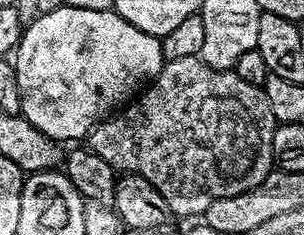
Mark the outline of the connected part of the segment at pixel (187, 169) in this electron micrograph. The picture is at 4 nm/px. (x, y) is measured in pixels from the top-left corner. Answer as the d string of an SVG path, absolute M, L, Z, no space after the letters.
M202 57L186 58L167 62L163 71L156 76L155 81L150 83L134 101L122 107L114 116L108 116L102 122L98 122L87 135L85 146L97 156L101 156L101 160L105 160L105 164L109 164L115 171L145 176L147 183L153 188L157 188L157 192L161 192L161 200L165 200L165 204L169 204L172 215L176 219L191 218L194 214L195 217L202 215L203 211L209 208L212 198L237 196L241 192L252 190L253 187L259 186L267 179L267 175L273 169L271 153L273 152L273 132L276 125L273 108L269 108L269 100L265 96L262 86L245 84L245 80L241 80L241 76L237 76L232 71L215 70L209 64L205 64Z

